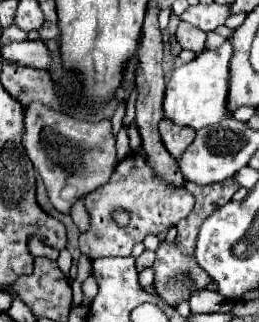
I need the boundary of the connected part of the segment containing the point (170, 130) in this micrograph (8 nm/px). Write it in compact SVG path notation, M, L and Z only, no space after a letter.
M165 120L159 122L159 134L167 152L177 160L183 156L183 152L195 138L195 130L189 130L183 126L171 126L171 122L165 122Z

